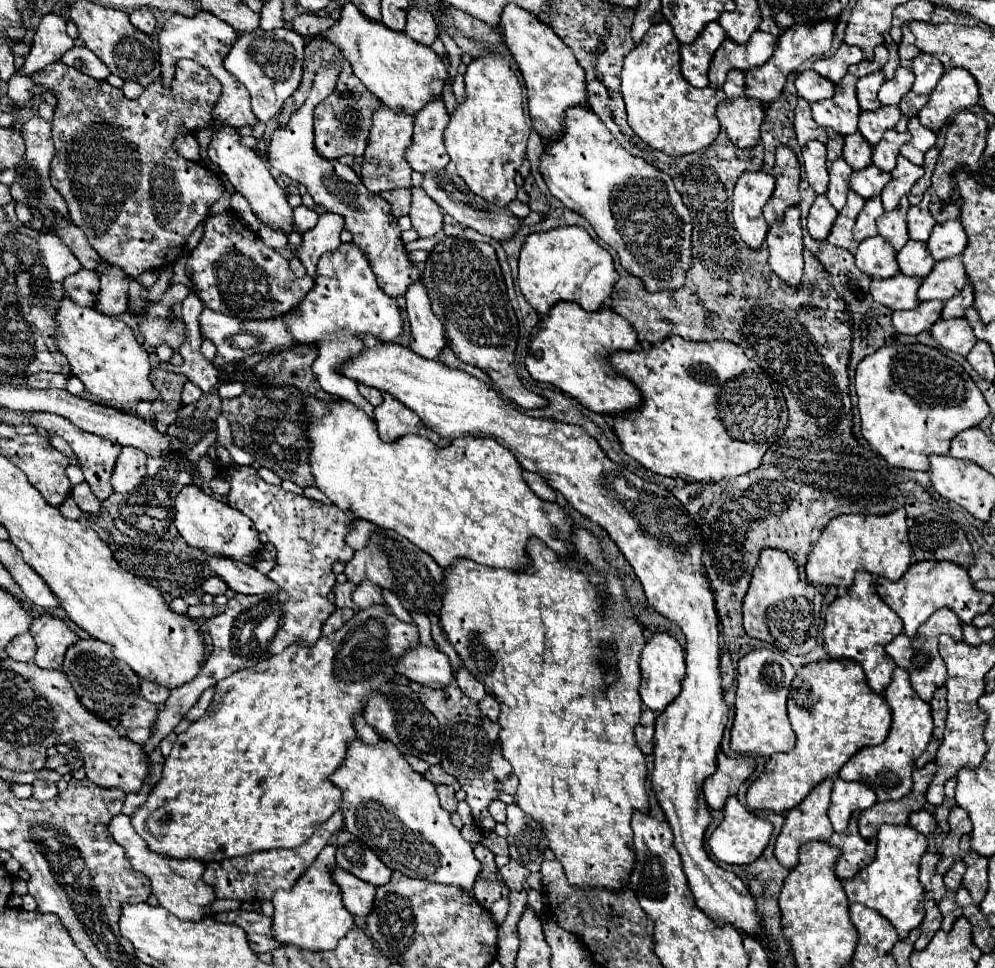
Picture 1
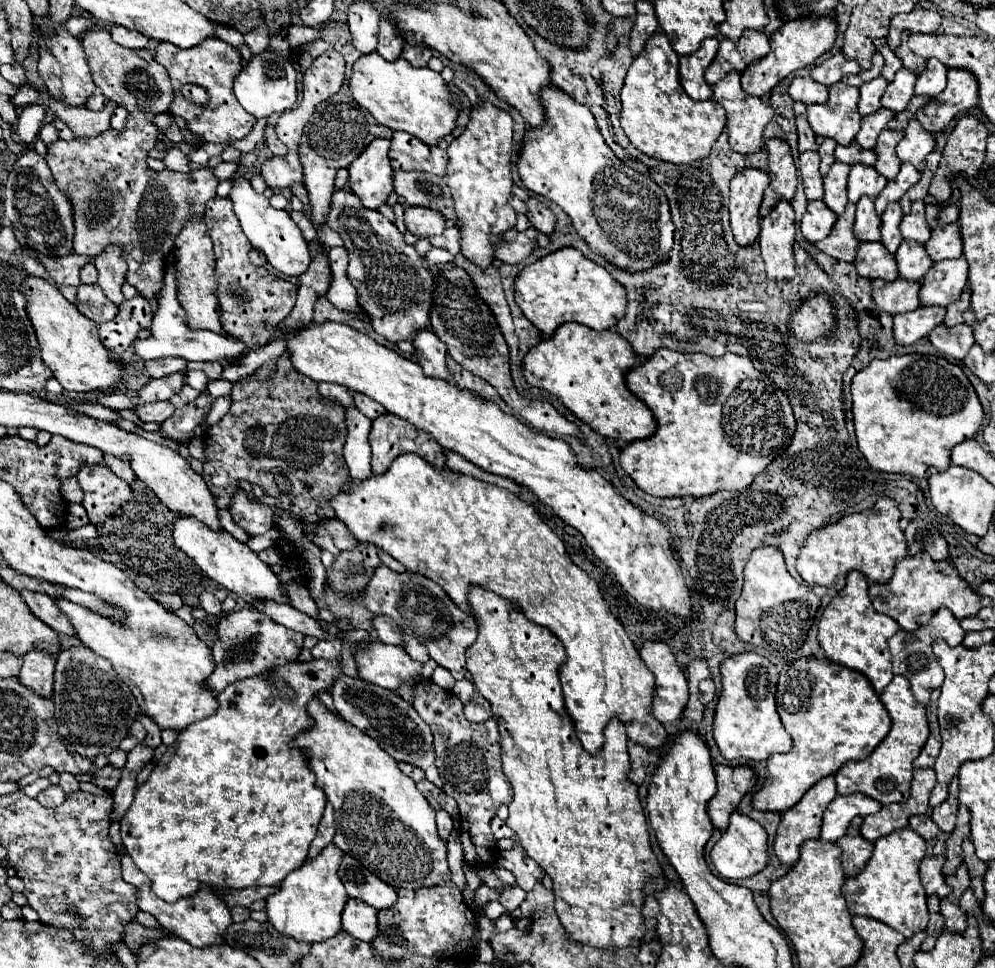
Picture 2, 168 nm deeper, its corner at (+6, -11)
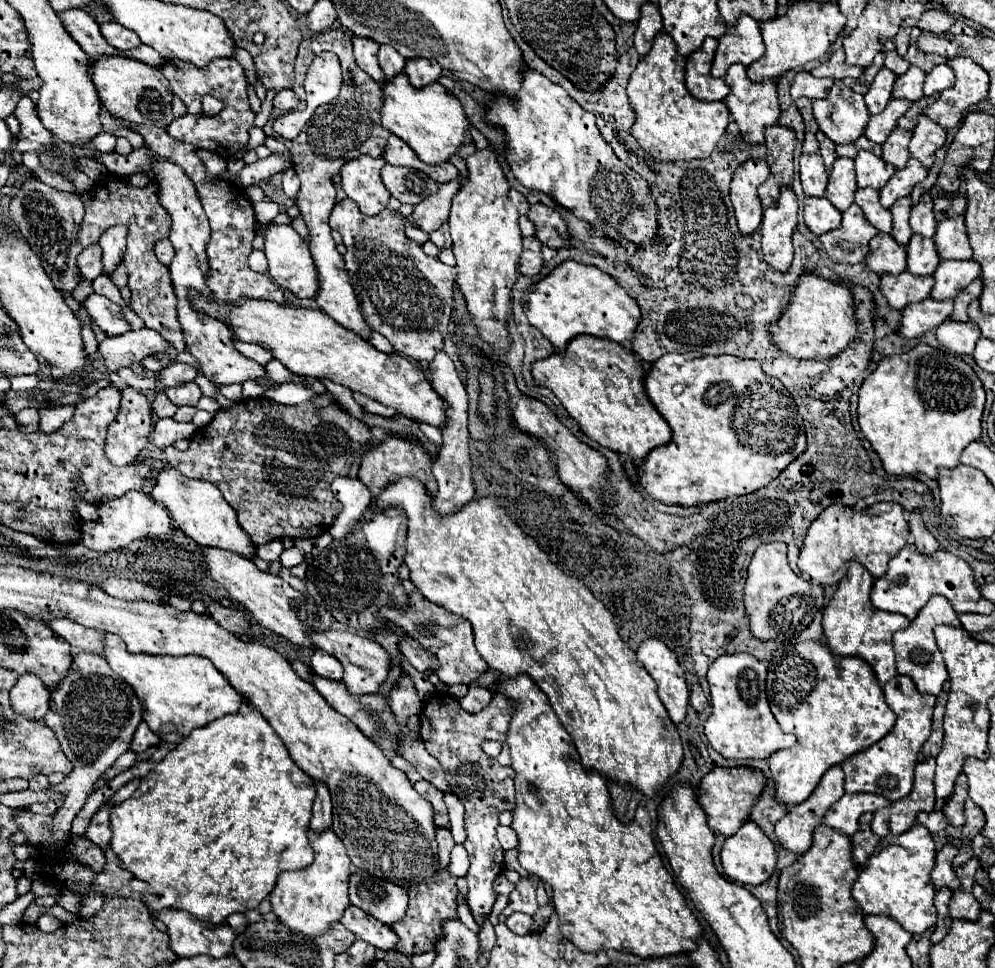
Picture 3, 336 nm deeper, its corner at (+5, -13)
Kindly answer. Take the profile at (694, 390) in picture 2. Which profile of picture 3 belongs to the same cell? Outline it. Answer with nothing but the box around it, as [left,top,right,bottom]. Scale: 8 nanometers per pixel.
[638,354,806,506]

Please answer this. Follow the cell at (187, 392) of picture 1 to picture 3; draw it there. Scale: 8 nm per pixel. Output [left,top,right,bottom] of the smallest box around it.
[164,382,202,406]

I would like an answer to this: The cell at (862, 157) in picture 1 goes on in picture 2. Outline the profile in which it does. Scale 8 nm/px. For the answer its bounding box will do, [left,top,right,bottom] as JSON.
[835,140,875,166]

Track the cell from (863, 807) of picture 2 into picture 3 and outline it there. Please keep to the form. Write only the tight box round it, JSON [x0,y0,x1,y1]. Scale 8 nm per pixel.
[824,794,890,836]

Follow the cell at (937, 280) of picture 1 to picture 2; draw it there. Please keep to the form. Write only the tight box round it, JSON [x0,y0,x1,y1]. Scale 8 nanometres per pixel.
[921,260,967,306]

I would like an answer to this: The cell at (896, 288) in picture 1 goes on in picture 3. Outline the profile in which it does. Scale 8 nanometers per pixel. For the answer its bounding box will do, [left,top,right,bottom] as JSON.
[880,272,934,310]

